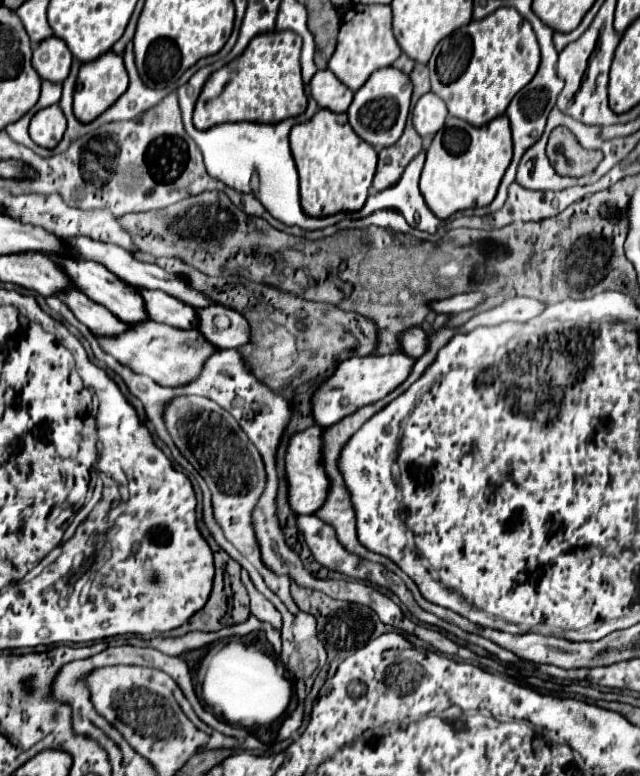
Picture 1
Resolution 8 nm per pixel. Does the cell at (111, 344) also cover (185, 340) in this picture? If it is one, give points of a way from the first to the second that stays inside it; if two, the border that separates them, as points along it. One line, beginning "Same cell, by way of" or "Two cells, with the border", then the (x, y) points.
Same cell, by way of (149, 333)

